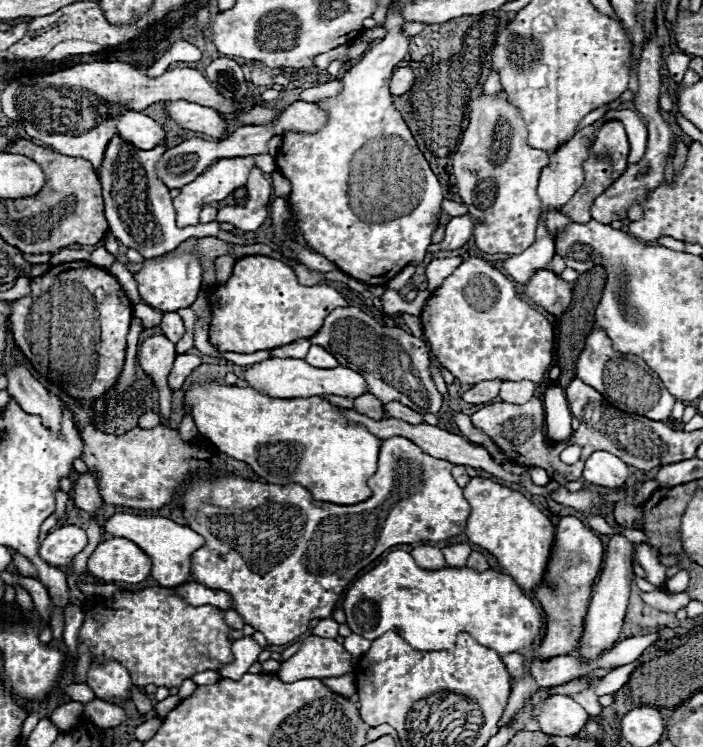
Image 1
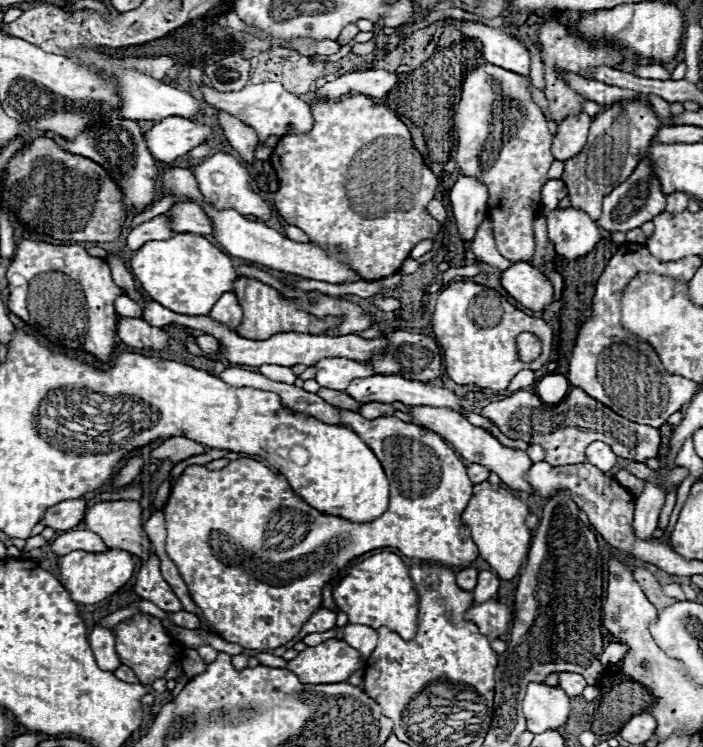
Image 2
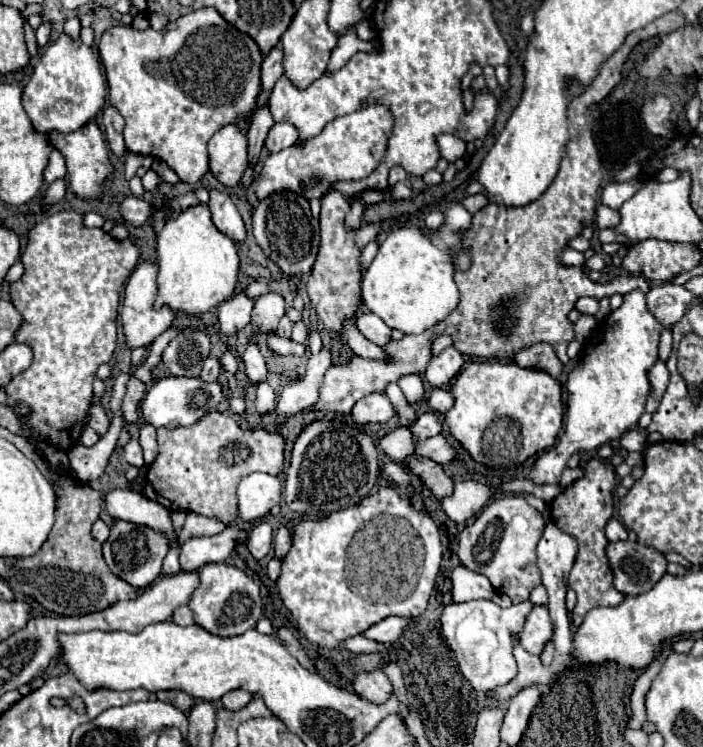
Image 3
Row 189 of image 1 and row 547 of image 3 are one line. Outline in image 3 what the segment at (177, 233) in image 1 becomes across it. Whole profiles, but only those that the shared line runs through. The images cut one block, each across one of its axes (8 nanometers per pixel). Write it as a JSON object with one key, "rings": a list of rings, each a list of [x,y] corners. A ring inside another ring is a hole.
{"rings":[[[116,520],[110,530],[110,538],[102,544],[102,550],[104,550],[104,560],[108,568],[118,578],[122,578],[124,582],[140,590],[150,586],[156,580],[156,576],[160,576],[162,560],[168,552],[168,540],[148,526],[136,526],[124,520]]]}

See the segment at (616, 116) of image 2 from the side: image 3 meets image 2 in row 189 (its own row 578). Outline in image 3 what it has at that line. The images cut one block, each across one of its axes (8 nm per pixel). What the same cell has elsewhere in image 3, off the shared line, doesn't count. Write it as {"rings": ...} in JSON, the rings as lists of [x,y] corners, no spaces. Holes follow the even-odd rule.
{"rings":[[[600,458],[590,460],[590,472],[586,472],[580,480],[564,488],[552,502],[552,520],[556,526],[572,536],[578,538],[580,550],[578,558],[574,562],[574,568],[568,578],[568,588],[572,588],[578,596],[576,608],[572,610],[572,622],[574,626],[580,626],[584,614],[594,606],[618,606],[624,600],[624,594],[614,588],[614,576],[610,562],[606,560],[606,534],[604,528],[614,512],[614,500],[612,490],[616,484],[616,472],[614,466],[602,462]]]}

